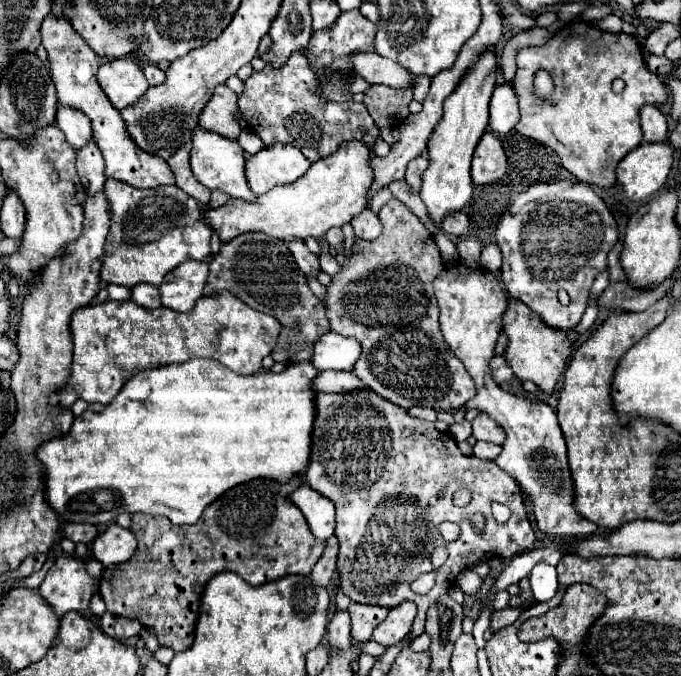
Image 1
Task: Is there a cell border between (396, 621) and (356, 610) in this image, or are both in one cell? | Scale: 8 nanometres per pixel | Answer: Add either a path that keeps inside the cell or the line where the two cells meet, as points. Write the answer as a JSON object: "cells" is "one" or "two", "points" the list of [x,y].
{"cells":"two","points":[[372,642],[373,630],[389,615],[389,609]]}

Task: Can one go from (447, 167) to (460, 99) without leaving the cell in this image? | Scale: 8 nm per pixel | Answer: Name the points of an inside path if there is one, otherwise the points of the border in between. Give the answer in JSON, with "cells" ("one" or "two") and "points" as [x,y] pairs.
{"cells":"one","points":[[452,134]]}

